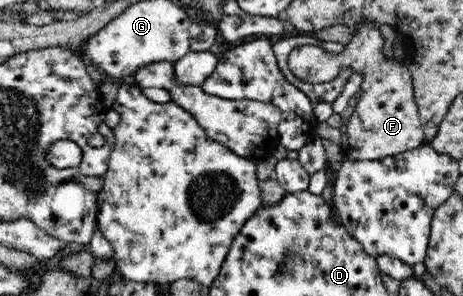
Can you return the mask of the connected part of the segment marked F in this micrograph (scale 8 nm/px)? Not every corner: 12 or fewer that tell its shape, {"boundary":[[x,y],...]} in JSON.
{"boundary":[[363,21],[341,52],[364,76],[346,159],[424,144],[406,61]]}

